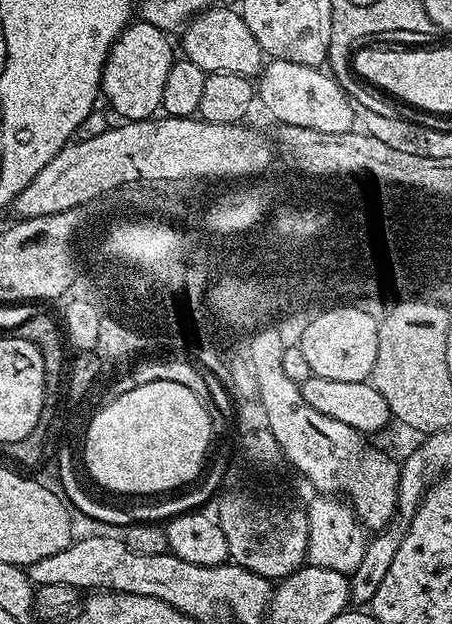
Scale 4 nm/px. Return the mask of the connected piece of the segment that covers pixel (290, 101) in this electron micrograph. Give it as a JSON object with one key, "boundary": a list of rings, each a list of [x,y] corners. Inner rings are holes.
{"boundary":[[[270,59],[259,74],[256,95],[259,104],[264,105],[273,118],[272,120],[279,123],[316,129],[320,130],[321,133],[344,133],[355,130],[356,108],[350,102],[350,96],[345,95],[342,86],[335,81],[332,74],[327,73],[322,67],[309,67],[283,59]]]}

